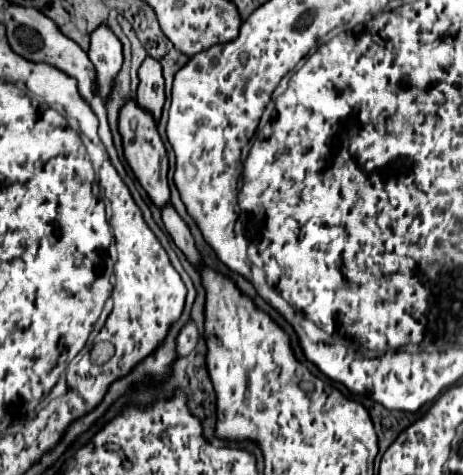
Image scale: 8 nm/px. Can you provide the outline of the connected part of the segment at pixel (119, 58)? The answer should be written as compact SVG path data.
M107 24L97 26L95 32L91 32L91 48L89 48L89 58L95 64L97 70L97 84L99 84L99 96L105 100L111 84L123 64L123 54L121 54L121 42L119 38L111 32Z

